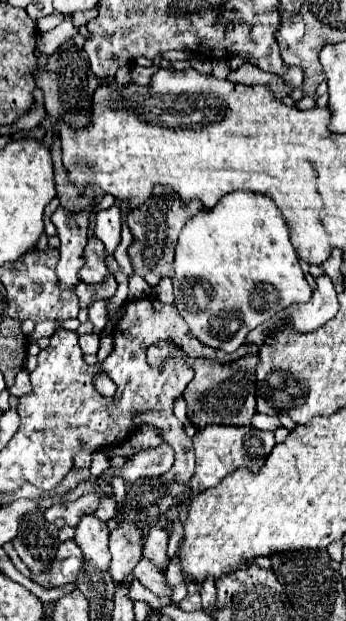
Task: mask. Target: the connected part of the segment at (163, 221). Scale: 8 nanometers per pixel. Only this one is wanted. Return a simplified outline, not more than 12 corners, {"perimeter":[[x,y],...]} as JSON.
{"perimeter":[[156,187],[126,223],[134,273],[152,287],[172,277],[186,221],[202,211]]}

